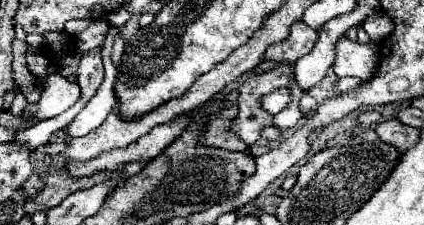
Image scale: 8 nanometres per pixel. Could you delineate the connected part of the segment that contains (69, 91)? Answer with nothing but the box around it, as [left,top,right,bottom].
[36,73,80,119]

